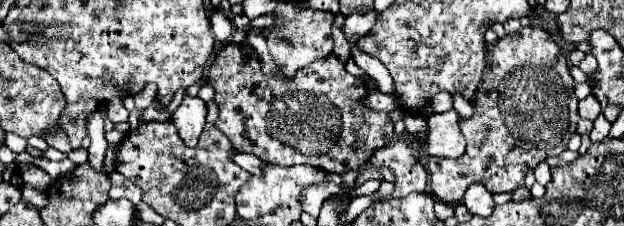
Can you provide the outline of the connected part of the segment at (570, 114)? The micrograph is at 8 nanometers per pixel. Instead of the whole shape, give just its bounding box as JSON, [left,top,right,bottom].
[427,26,579,206]

